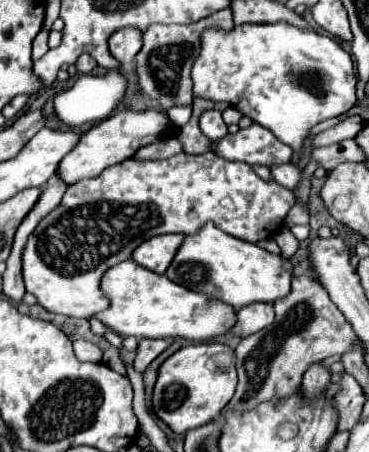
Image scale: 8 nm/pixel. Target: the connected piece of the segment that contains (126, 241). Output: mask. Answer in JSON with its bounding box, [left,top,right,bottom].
[22,151,296,319]

